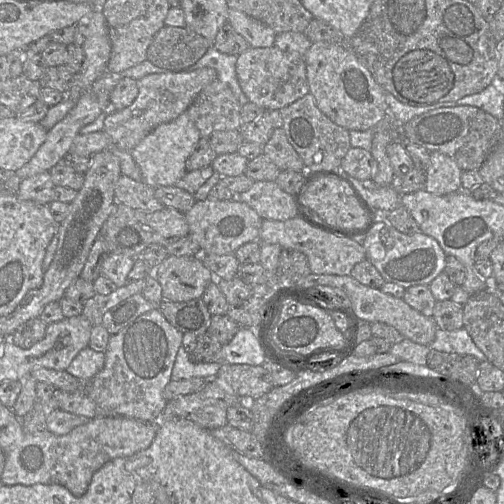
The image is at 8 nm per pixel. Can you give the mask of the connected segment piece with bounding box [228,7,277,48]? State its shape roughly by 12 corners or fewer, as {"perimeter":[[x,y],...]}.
{"perimeter":[[228,7],[228,22],[250,47],[275,46],[277,33]]}

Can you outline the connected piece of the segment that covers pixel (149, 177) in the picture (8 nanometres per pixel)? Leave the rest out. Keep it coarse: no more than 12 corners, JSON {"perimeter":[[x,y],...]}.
{"perimeter":[[187,111],[130,151],[142,181],[174,186],[200,138]]}

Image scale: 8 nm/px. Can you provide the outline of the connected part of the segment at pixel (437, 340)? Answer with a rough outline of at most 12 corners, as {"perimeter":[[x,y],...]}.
{"perimeter":[[464,327],[437,328],[428,346],[487,360]]}

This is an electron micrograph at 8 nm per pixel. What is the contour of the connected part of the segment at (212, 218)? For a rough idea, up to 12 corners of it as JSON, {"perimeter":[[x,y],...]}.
{"perimeter":[[237,197],[184,215],[201,254],[234,254],[263,221]]}

